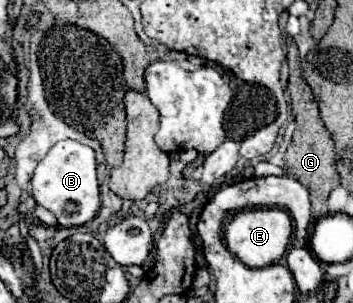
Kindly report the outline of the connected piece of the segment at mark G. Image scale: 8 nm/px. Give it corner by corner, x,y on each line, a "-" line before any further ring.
286,38
288,46
288,66
290,66
290,80
288,80
288,92
292,98
292,112
296,118
296,130
292,136
292,144
288,146
284,154
284,176
290,176
298,180
302,186
308,188
310,192
310,202
312,202
312,216
320,218
326,214
326,200
328,194
334,188
334,142
324,128
324,122
320,118
318,106
314,102
310,86
302,78
300,70
300,60
298,60
298,48
292,38

